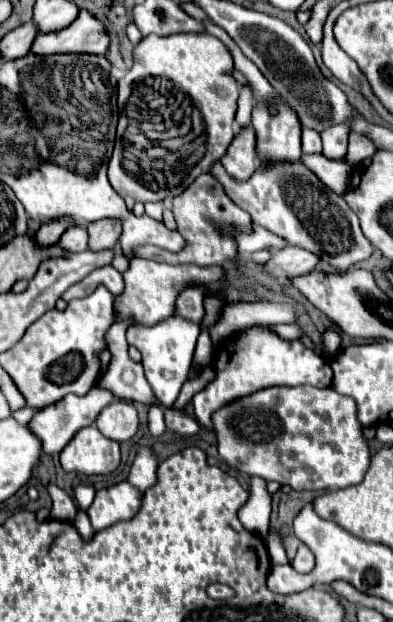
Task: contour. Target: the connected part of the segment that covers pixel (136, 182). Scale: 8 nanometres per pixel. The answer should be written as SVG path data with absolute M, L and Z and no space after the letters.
M202 32L202 36L146 36L134 46L134 64L118 84L120 120L116 146L108 164L108 180L130 210L134 202L160 202L170 194L178 196L196 176L210 172L212 164L226 154L230 140L234 140L237 133L235 115L240 93L230 70L230 52L208 32Z

